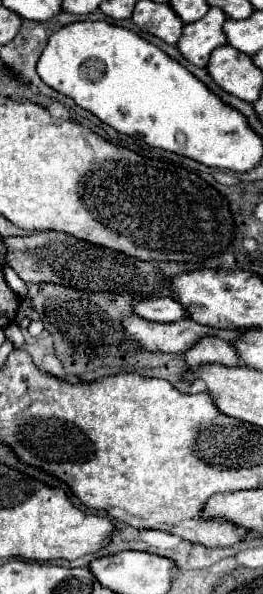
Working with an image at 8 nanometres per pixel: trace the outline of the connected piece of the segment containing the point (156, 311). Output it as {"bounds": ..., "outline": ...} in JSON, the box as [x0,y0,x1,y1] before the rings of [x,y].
{"bounds":[135,298,191,322],"outline":[[[155,298],[155,300],[147,300],[147,302],[139,302],[135,306],[135,312],[151,322],[179,322],[179,320],[187,320],[191,318],[187,308],[171,298]]]}

